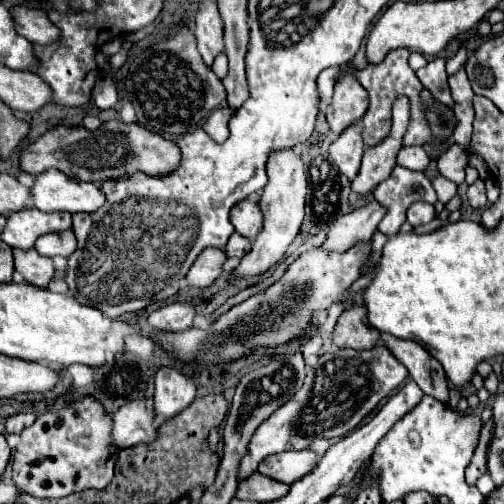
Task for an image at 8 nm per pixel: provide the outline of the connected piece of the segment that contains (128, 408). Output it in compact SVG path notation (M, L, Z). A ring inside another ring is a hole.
M136 399L120 407L114 415L114 441L120 449L134 447L140 443L152 443L156 439L156 413L148 405L148 399Z

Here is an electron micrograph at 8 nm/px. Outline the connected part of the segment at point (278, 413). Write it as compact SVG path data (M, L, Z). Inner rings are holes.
M372 347L368 351L350 351L350 349L332 349L322 355L316 367L310 367L304 379L302 389L278 407L252 435L248 443L246 455L238 465L238 479L246 479L256 473L260 461L268 455L282 451L302 451L308 449L316 437L332 439L344 437L354 431L366 415L374 411L374 407L388 397L394 389L404 383L408 371L386 347Z

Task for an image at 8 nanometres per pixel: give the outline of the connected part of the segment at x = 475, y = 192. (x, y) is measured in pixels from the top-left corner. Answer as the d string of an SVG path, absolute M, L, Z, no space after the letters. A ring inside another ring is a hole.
M478 179L476 183L472 183L468 187L468 203L474 207L474 209L484 209L488 205L488 199L486 199L486 189L484 189L484 181Z

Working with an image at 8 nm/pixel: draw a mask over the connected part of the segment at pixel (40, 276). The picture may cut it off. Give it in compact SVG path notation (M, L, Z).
M12 249L14 255L14 269L32 285L48 287L50 279L54 277L54 267L50 257L42 257L36 249Z

